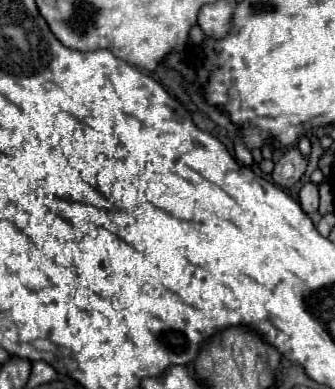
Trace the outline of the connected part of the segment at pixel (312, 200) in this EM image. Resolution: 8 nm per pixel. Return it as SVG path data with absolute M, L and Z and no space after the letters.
M303 184L301 192L299 192L299 202L301 202L301 208L307 212L307 214L313 214L317 212L319 208L319 192L317 192L317 184Z

